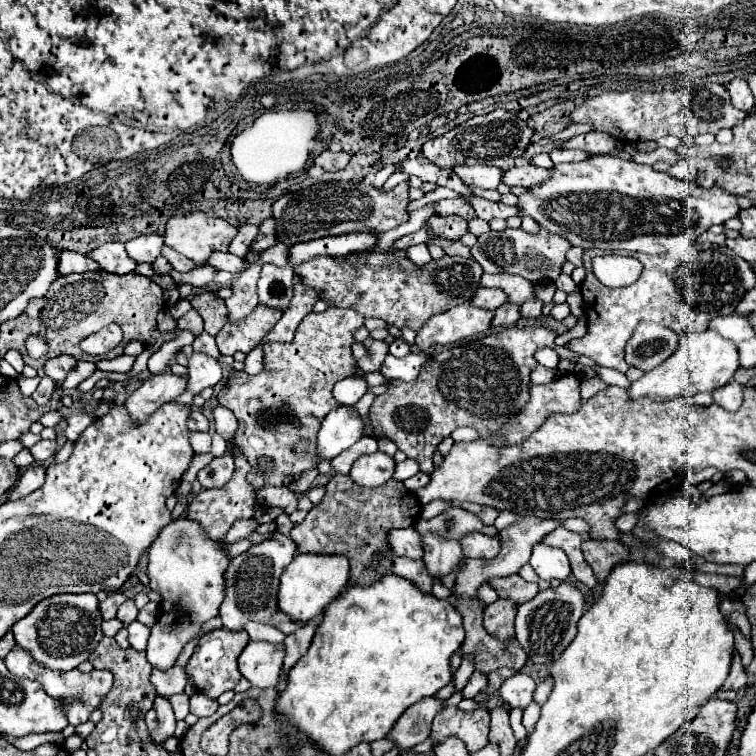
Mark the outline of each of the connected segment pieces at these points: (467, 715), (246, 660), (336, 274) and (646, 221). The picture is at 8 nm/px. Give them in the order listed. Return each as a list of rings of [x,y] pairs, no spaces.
[[[444,707],[434,717],[430,739],[434,745],[440,745],[448,737],[458,737],[466,747],[482,749],[488,743],[490,731],[490,713],[488,709],[478,711],[462,711],[458,707]]]
[[[250,641],[238,659],[238,669],[254,687],[278,687],[282,661],[284,643]]]
[[[366,253],[358,257],[362,265],[358,271],[354,267],[346,267],[346,263],[338,263],[338,257],[314,257],[302,265],[296,265],[294,271],[302,275],[304,283],[318,287],[322,291],[322,299],[334,303],[336,307],[348,307],[364,317],[378,317],[386,323],[402,329],[408,327],[412,331],[420,331],[426,321],[438,313],[450,311],[472,299],[476,289],[480,287],[482,267],[470,257],[442,257],[438,261],[430,261],[426,267],[416,267],[402,253],[398,255],[380,255]]]
[[[592,155],[582,163],[562,163],[554,167],[550,181],[530,187],[520,195],[518,203],[524,213],[536,219],[546,231],[566,237],[572,245],[606,251],[638,251],[638,253],[662,253],[688,241],[694,241],[700,233],[712,225],[720,225],[730,217],[736,217],[740,207],[736,197],[722,189],[702,189],[694,181],[686,183],[670,177],[668,173],[654,171],[650,165],[638,165],[634,161],[620,159],[616,155]]]

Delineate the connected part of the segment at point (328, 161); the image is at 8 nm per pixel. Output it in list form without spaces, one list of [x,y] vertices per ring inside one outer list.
[[[322,151],[314,159],[314,163],[318,167],[322,167],[324,171],[340,171],[340,169],[344,169],[348,165],[348,161],[350,161],[348,153],[332,153],[332,151]]]

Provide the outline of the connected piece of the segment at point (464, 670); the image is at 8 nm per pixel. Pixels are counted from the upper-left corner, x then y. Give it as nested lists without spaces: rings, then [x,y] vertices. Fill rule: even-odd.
[[[464,657],[462,659],[462,665],[456,671],[456,691],[462,691],[464,689],[464,685],[468,683],[468,679],[470,679],[472,673],[474,673],[474,659]]]

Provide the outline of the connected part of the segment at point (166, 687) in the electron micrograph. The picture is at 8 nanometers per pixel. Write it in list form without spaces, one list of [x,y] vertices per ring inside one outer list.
[[[190,641],[190,643],[182,649],[182,653],[180,653],[180,657],[178,657],[178,663],[176,663],[172,669],[168,669],[168,671],[158,671],[158,669],[154,669],[154,673],[152,673],[152,683],[154,683],[154,687],[156,687],[156,691],[158,691],[160,695],[174,695],[174,693],[182,693],[182,691],[184,691],[184,687],[186,687],[184,667],[186,667],[186,661],[190,659],[194,647],[196,647],[196,641]]]

